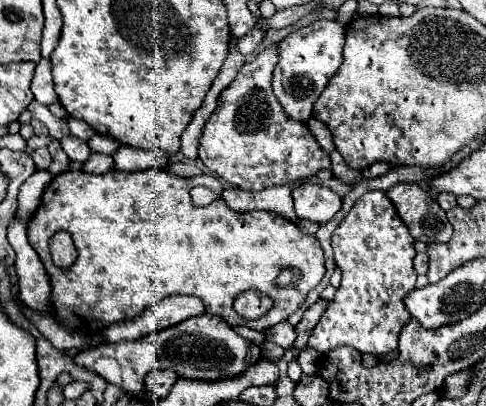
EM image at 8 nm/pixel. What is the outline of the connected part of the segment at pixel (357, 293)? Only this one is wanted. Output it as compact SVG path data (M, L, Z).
M365 192L333 232L331 244L343 280L321 322L311 332L309 346L319 354L339 346L353 346L377 356L397 352L401 330L411 320L403 300L415 290L417 272L413 270L415 240L399 220L389 196L385 192Z

